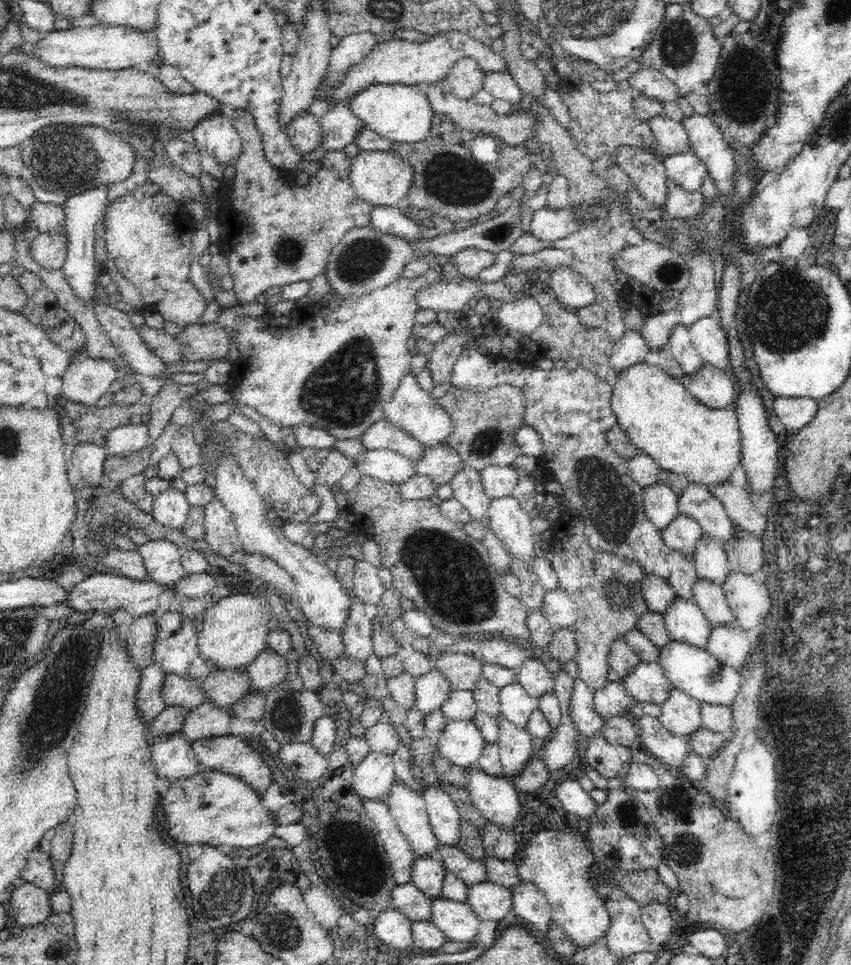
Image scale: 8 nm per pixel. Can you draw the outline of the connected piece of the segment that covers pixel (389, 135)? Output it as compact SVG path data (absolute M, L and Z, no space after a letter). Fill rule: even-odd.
M371 84L350 99L349 107L364 126L384 138L400 143L417 143L424 140L430 132L434 116L425 87L414 85Z

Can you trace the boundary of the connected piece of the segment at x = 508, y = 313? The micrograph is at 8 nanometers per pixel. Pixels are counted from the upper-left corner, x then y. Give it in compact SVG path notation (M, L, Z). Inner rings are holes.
M530 295L516 302L503 302L496 311L500 324L525 336L532 334L543 322L543 309Z

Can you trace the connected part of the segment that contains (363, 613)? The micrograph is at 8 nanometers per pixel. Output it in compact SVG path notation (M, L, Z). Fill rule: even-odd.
M353 596L349 613L340 633L344 643L343 654L354 660L365 660L373 655L373 618L376 605L367 605Z

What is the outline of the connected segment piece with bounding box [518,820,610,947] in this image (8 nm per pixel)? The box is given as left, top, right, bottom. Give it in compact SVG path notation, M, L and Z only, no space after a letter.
M567 821L565 826L559 829L542 829L538 831L528 842L523 859L518 863L520 877L534 883L536 889L540 890L550 903L552 912L551 920L563 928L566 936L578 947L590 946L594 941L605 938L607 928L610 926L610 915L606 910L604 901L601 900L597 889L591 885L591 878L604 876L596 868L596 861L591 850L591 842L587 839L586 832L583 828L576 831L568 827Z

